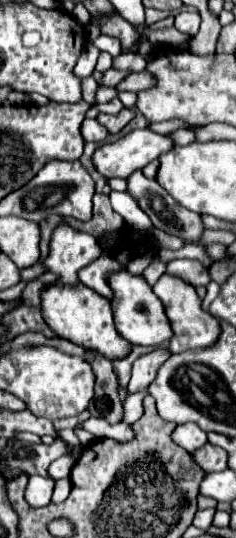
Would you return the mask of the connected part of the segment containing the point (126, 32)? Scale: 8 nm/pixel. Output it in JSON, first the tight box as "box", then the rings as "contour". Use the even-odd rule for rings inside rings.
{"box":[92,16,138,54],"contour":[[[104,16],[104,18],[92,18],[92,24],[102,26],[102,34],[108,34],[112,38],[120,40],[122,54],[130,52],[134,46],[134,40],[138,40],[138,32],[128,20],[122,20],[122,16]]]}

